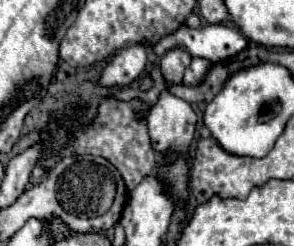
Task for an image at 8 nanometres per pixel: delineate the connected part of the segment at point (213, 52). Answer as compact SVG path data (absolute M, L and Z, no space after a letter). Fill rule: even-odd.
M182 25L178 33L158 41L154 51L156 55L164 55L164 51L172 49L174 45L184 45L192 57L204 57L212 63L220 63L244 51L248 47L248 39L238 29L226 25L206 25L200 29Z

